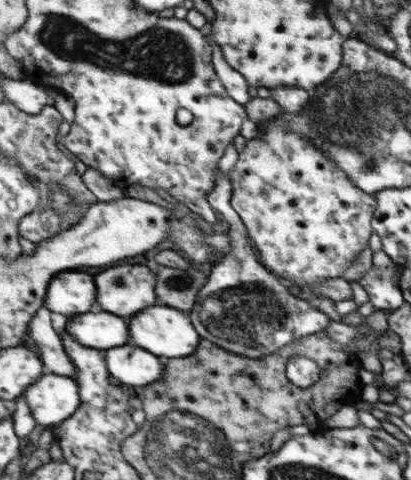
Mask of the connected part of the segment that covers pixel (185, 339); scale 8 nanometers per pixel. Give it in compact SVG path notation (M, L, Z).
M166 305L148 307L146 310L130 317L132 343L136 346L147 348L147 351L155 352L159 358L187 358L198 351L198 346L202 341L198 330L194 327L193 321L186 312L178 308Z

